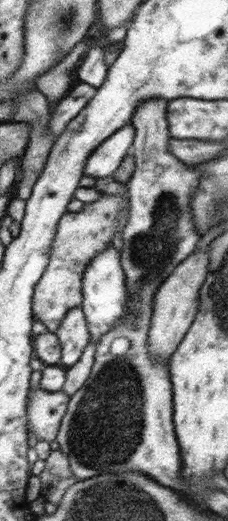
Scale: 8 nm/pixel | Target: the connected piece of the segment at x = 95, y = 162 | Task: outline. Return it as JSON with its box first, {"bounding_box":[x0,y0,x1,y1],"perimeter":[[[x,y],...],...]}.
{"bounding_box":[83,124,135,179],"perimeter":[[[132,124],[113,133],[87,158],[83,175],[95,179],[112,177],[123,163],[125,155],[132,152],[134,137],[135,127]]]}

